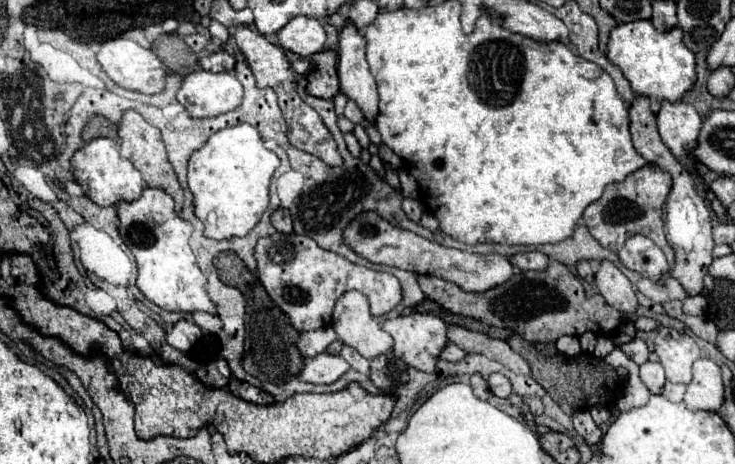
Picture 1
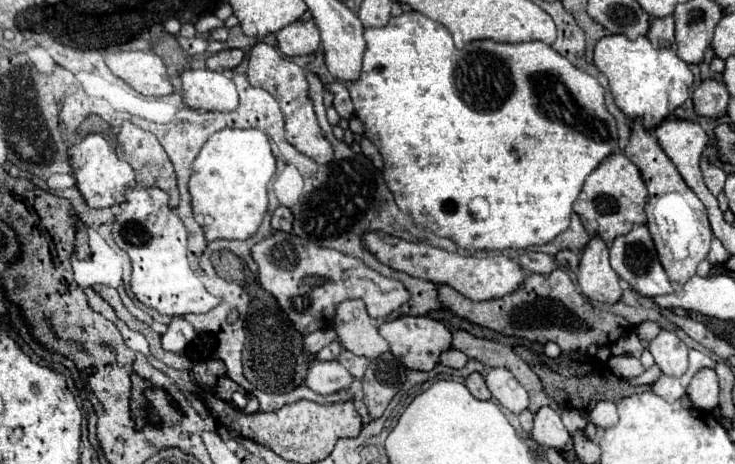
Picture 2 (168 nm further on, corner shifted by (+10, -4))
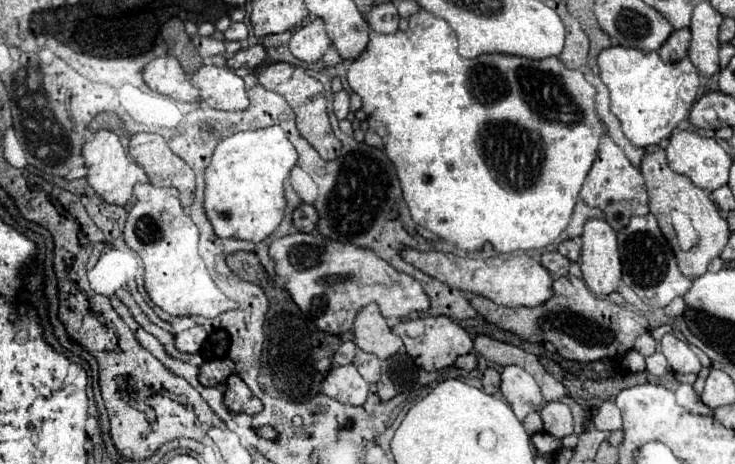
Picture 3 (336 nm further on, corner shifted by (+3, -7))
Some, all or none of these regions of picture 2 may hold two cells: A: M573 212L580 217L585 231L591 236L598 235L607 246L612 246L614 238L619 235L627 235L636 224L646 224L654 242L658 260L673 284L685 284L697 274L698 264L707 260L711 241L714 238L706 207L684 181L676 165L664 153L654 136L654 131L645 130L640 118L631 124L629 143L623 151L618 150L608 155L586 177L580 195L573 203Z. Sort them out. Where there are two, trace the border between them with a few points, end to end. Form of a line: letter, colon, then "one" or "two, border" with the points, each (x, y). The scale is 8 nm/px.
A: two, border (623, 151), (637, 168), (645, 184), (646, 223)

